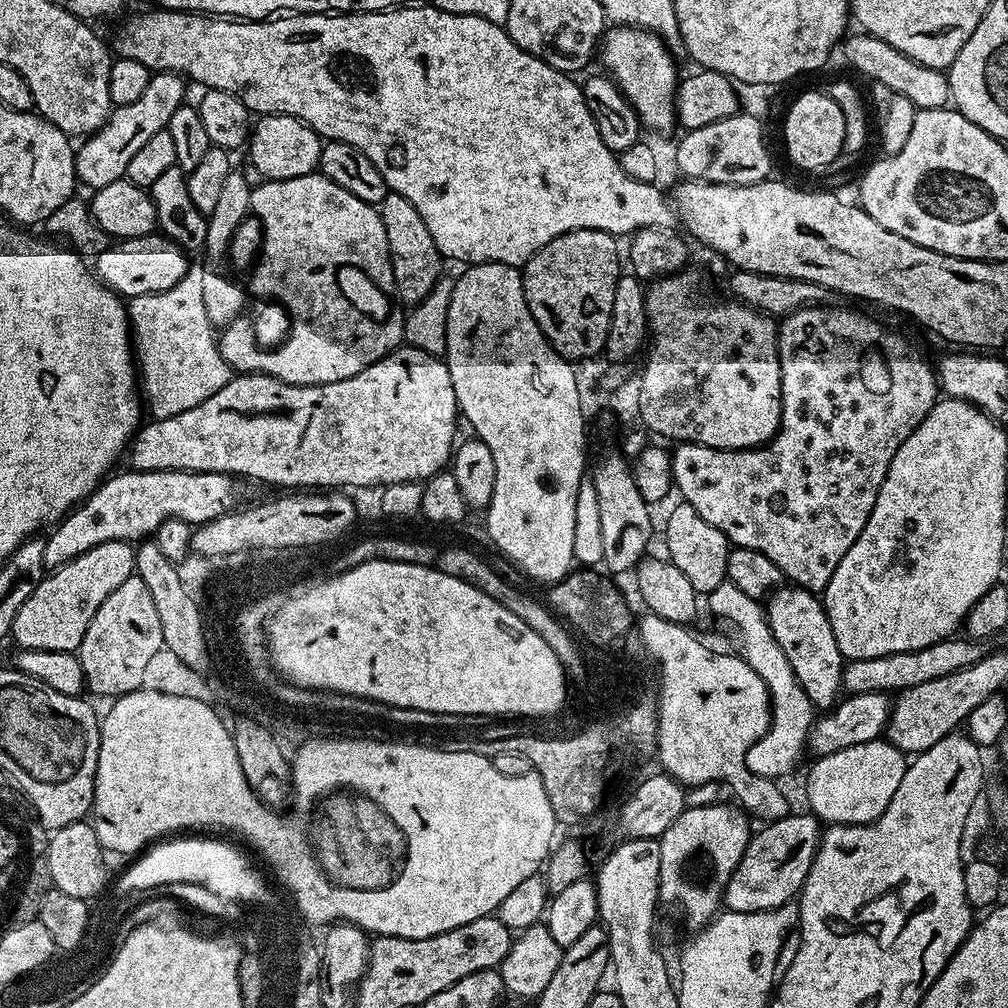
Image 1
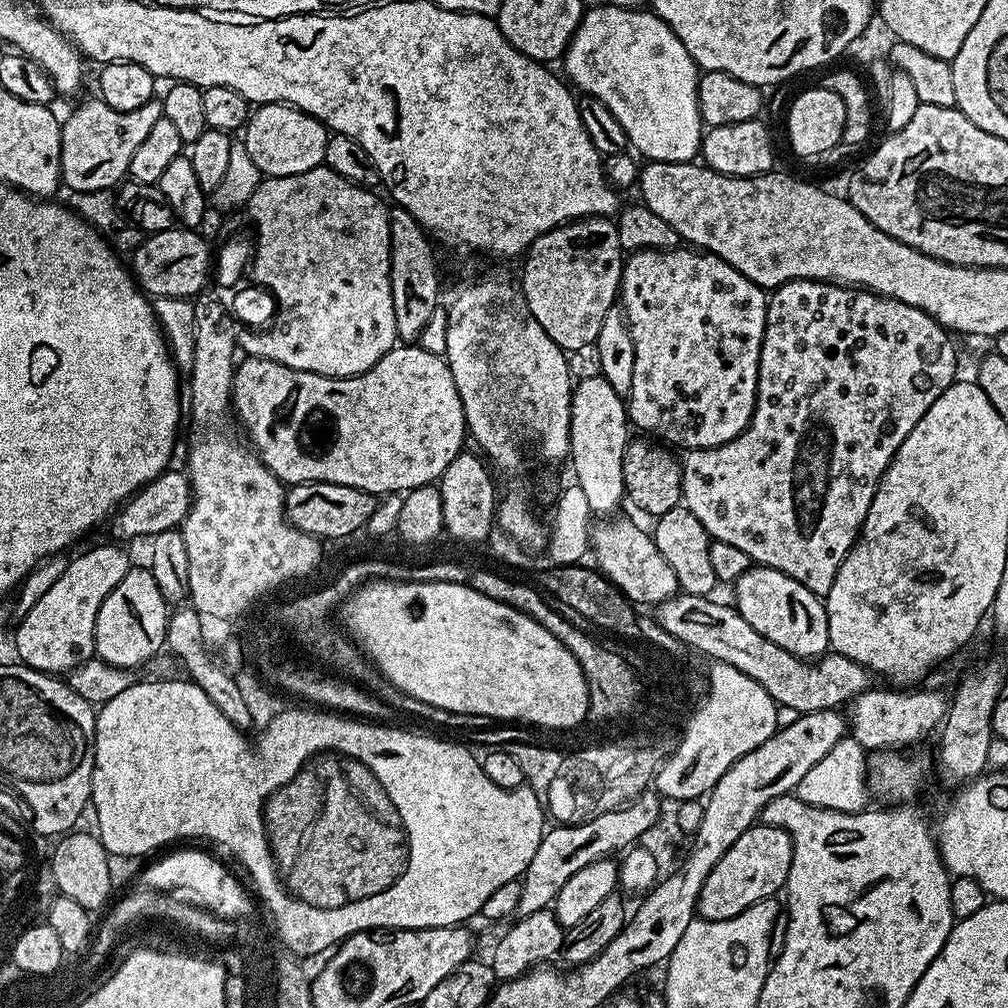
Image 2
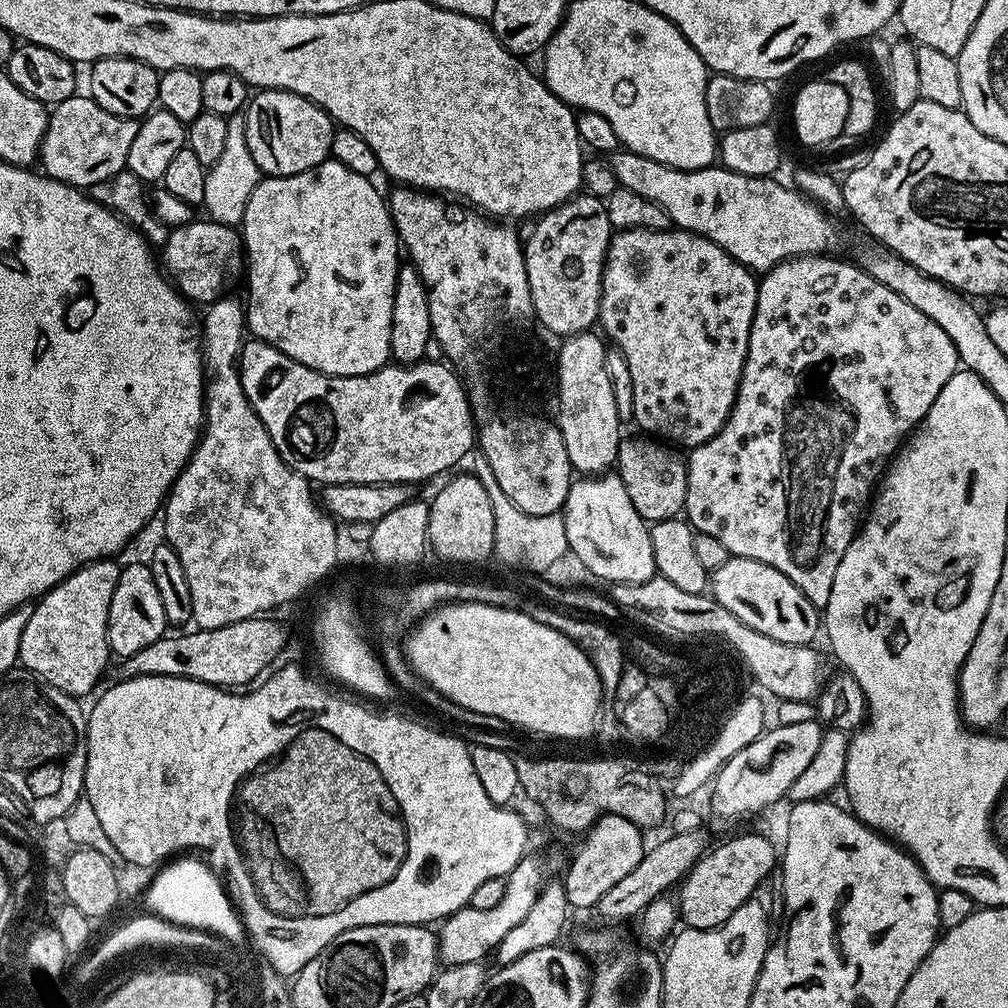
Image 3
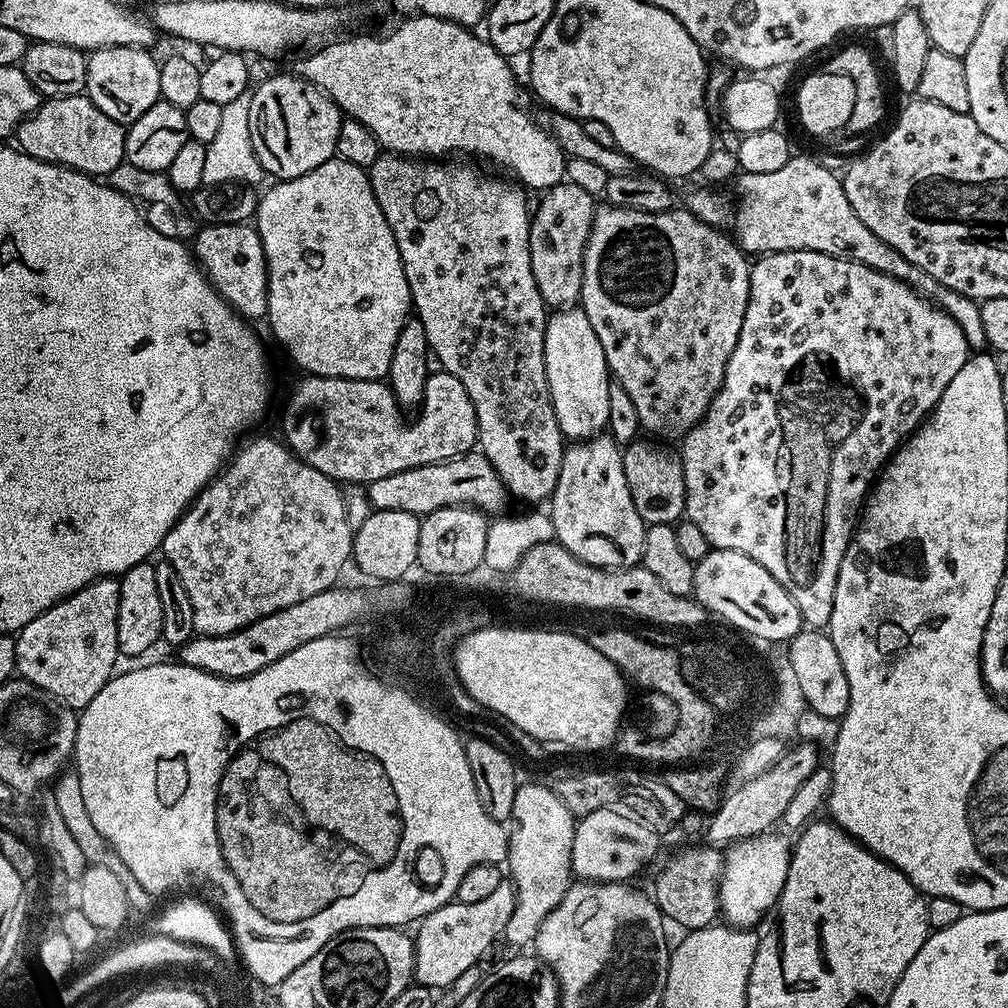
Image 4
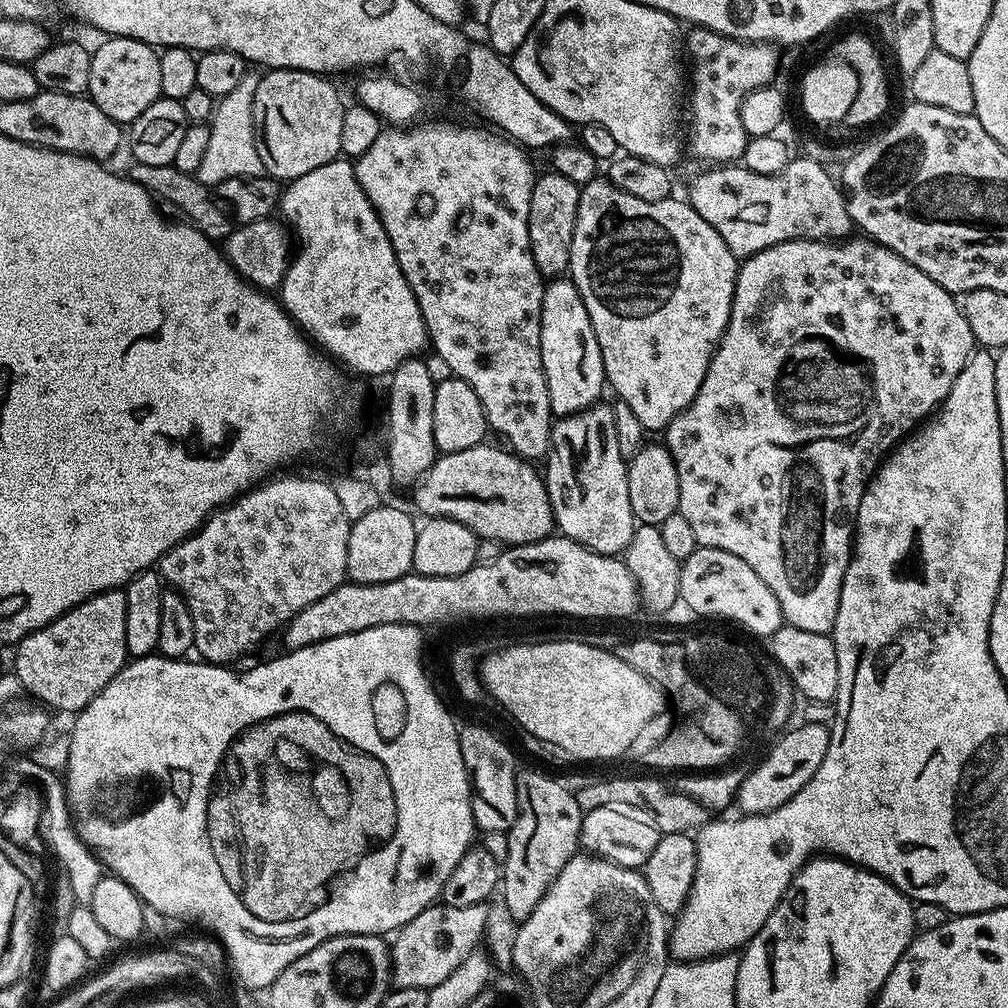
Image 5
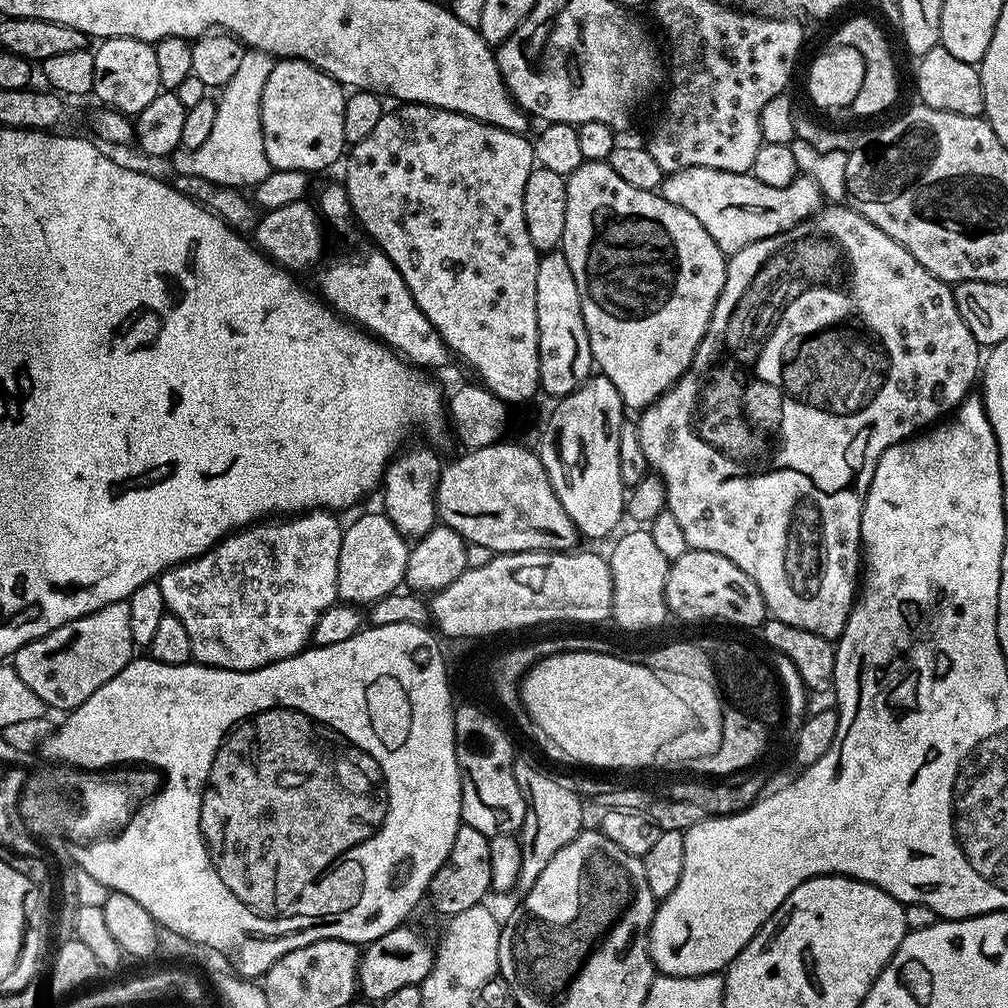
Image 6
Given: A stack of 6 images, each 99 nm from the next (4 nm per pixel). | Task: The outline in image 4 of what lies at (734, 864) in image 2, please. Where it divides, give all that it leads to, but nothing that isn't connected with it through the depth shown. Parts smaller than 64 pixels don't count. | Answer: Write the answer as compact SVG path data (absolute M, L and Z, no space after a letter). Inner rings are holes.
M716 846L684 848L664 864L656 876L654 899L665 921L677 924L683 930L706 928L718 916L718 885L720 872L724 869L722 852Z

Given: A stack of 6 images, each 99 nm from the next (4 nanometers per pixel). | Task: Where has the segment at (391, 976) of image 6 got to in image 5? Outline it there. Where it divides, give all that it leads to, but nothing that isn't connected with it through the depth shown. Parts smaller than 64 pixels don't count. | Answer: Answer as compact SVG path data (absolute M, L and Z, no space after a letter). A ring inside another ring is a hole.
M443 902L431 904L422 910L410 922L406 922L404 927L395 933L390 944L392 954L392 984L397 988L414 986L415 988L433 988L438 986L438 982L446 982L450 974L466 960L470 953L477 951L485 939L485 928L488 920L487 903L475 904L474 906L450 906Z

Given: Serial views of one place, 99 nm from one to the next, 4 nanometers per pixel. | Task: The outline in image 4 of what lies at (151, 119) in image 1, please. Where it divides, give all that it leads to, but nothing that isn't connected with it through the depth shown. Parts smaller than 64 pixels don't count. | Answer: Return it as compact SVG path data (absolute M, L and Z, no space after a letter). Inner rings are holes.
M87 95L53 96L17 126L15 143L20 151L51 164L64 164L88 176L107 178L114 166L125 163L125 125L102 114Z

